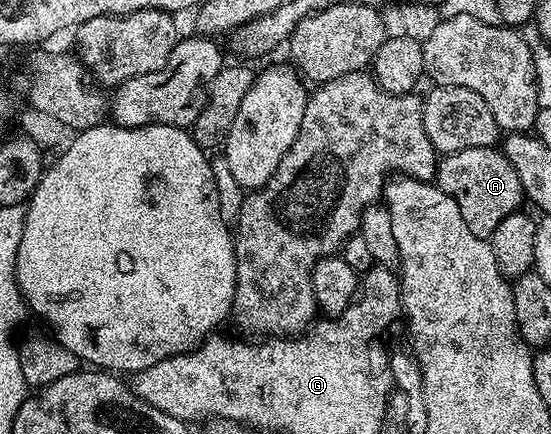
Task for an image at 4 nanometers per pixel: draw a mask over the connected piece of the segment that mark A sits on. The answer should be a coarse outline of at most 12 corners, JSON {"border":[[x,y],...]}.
{"border":[[496,147],[447,154],[434,181],[491,238],[526,201]]}

